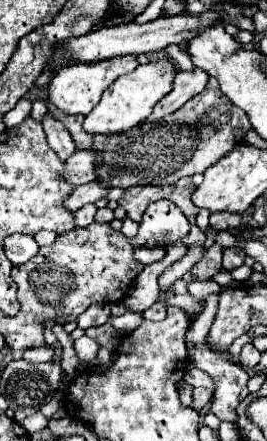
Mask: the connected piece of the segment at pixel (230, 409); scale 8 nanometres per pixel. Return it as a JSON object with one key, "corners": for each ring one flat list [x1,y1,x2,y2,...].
{"corners":[[208,343,200,347,190,347,188,353,190,363,214,379,216,391,210,403,210,411,220,421,236,423,236,407,248,395,248,373,240,365,232,363,227,352,218,353,210,349]]}

